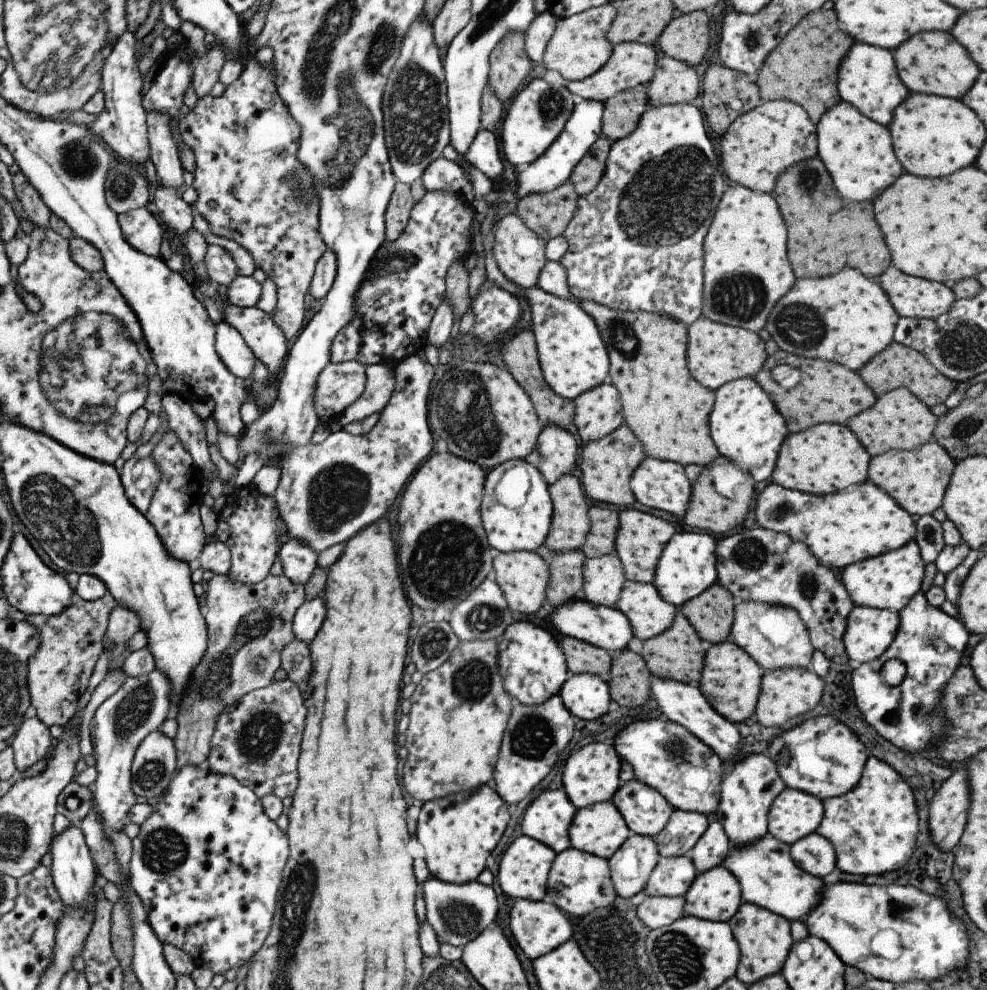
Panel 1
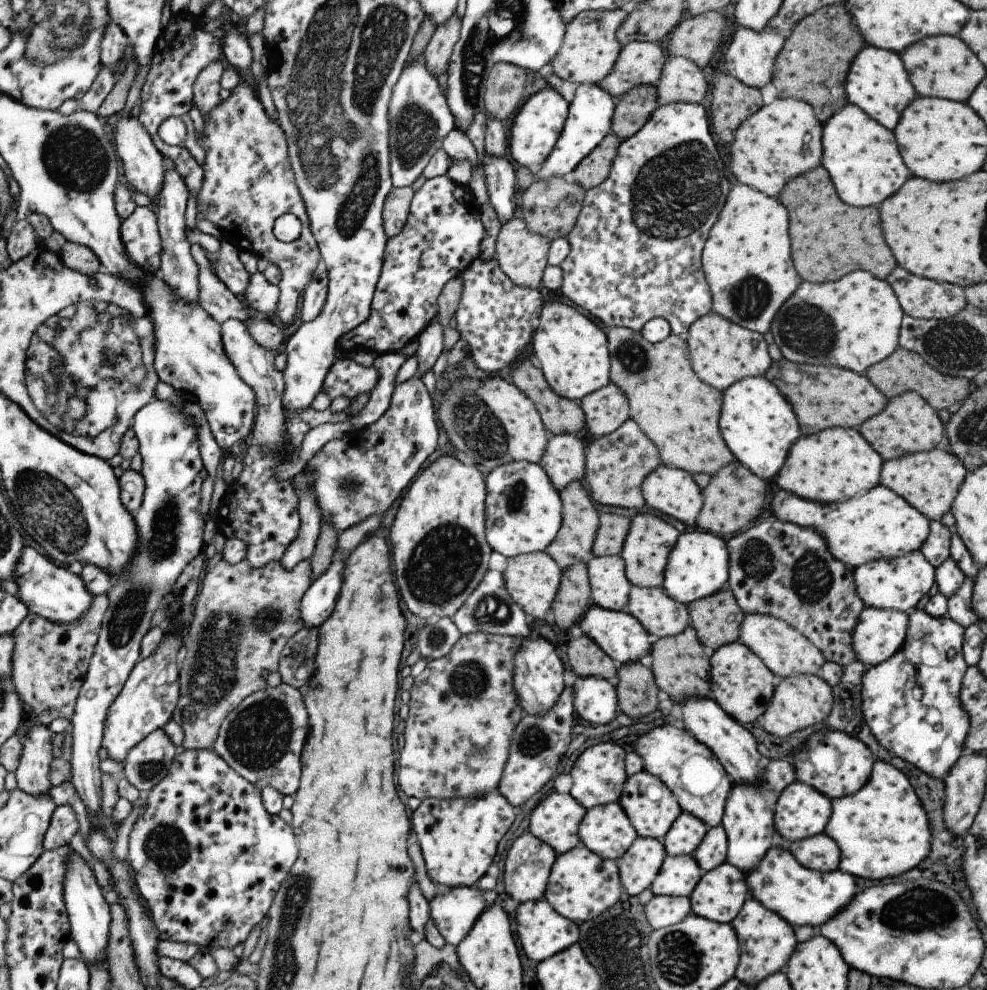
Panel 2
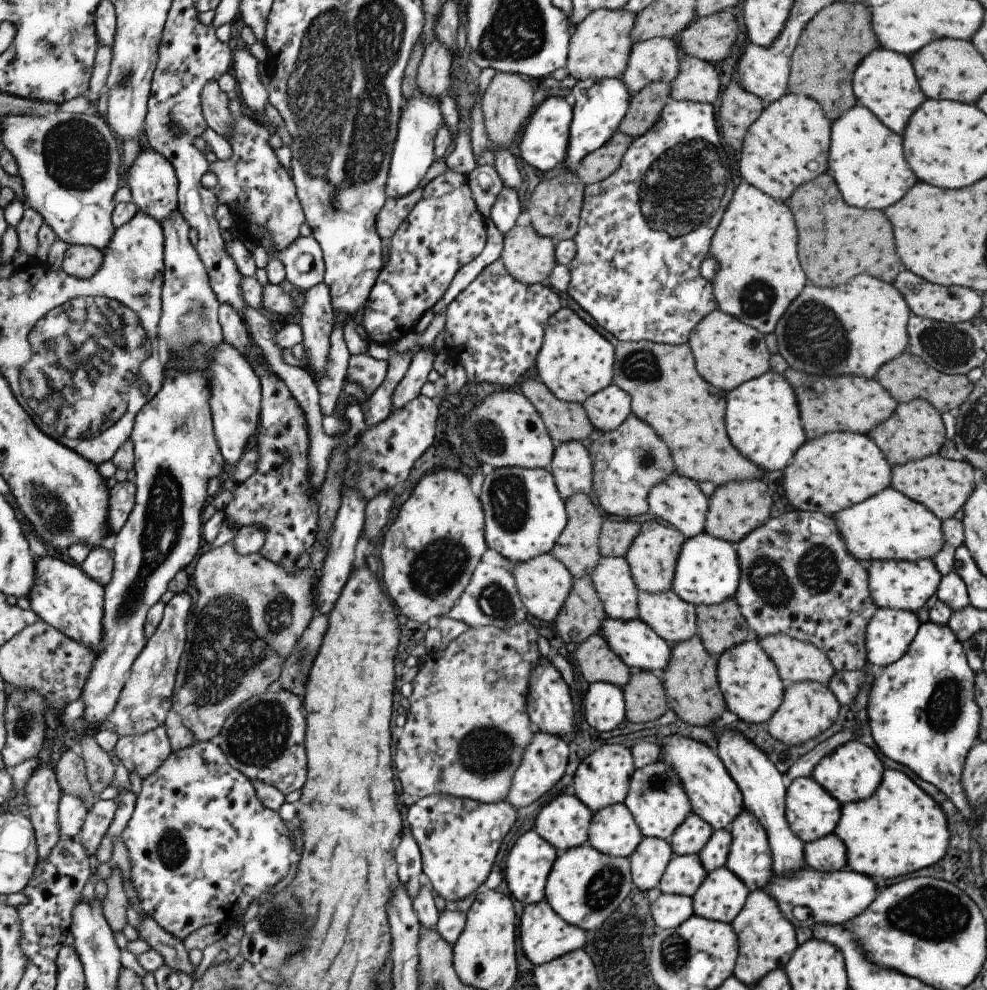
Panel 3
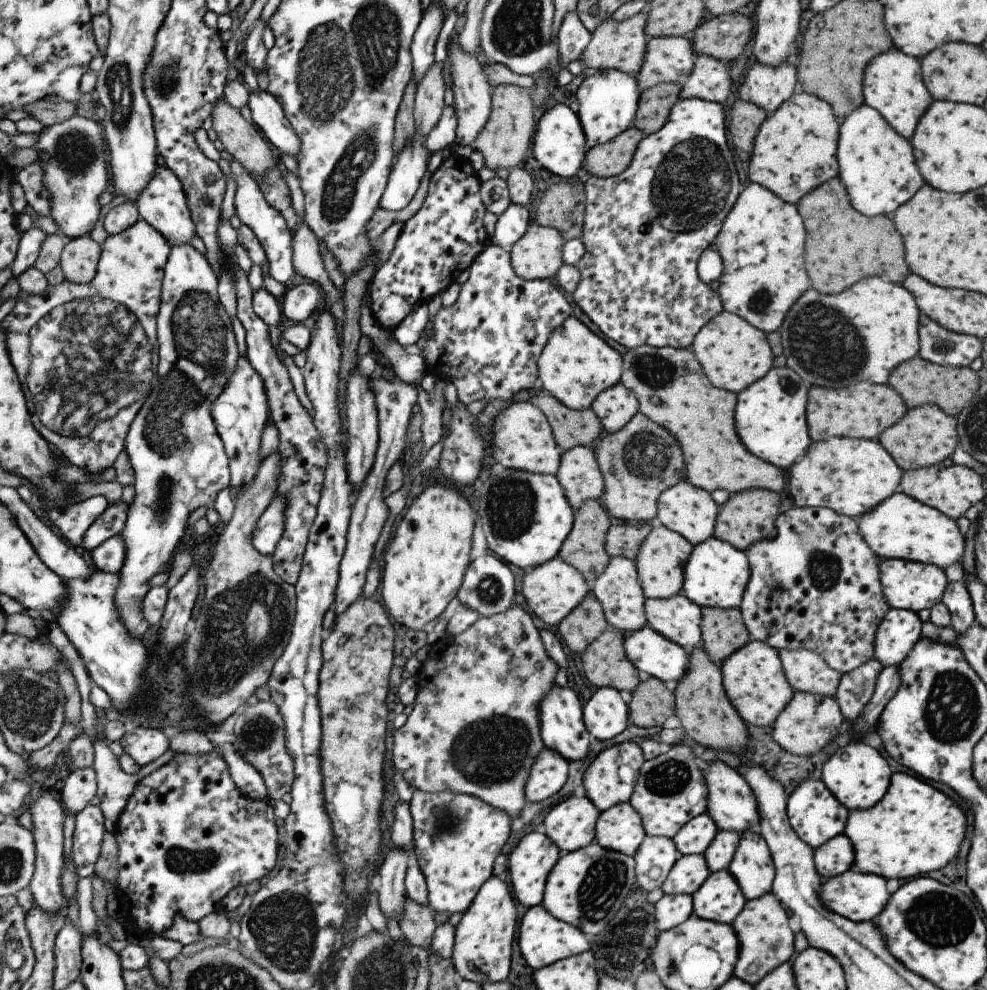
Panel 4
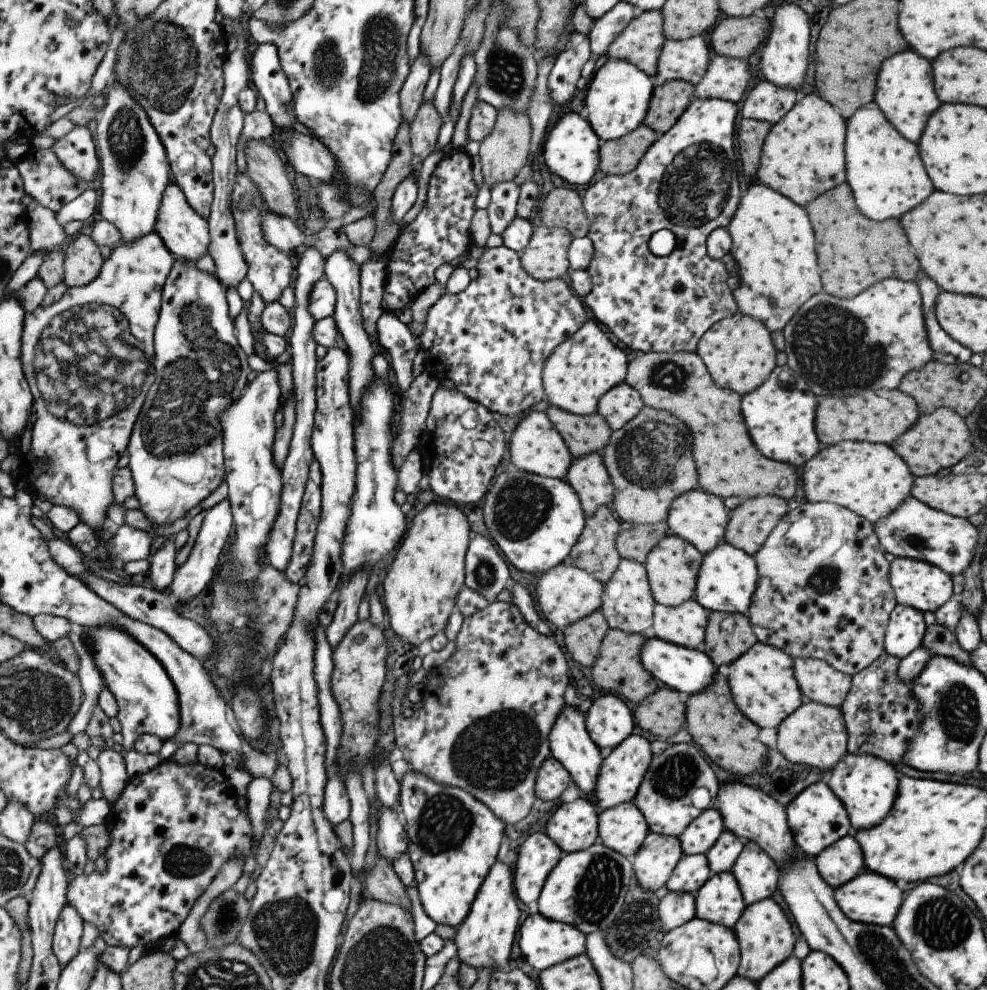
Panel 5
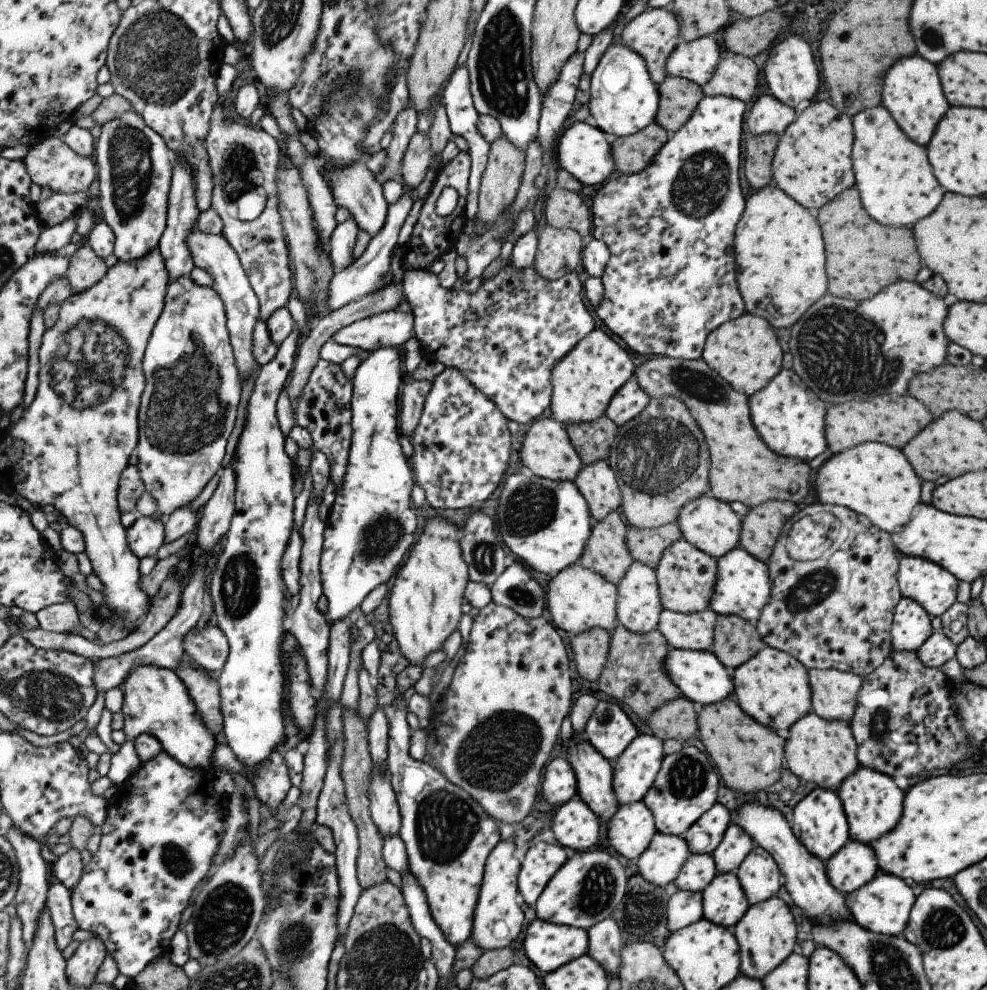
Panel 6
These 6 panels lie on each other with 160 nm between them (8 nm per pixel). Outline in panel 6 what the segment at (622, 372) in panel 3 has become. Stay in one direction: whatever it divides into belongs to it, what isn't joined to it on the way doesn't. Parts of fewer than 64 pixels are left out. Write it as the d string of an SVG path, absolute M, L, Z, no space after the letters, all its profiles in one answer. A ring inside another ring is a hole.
M657 356L634 368L632 375L639 389L649 399L672 397L679 400L703 432L711 458L707 494L725 503L738 501L754 508L765 500L800 503L809 488L809 466L795 458L777 458L758 438L748 412L748 397L732 390L701 358L675 359Z

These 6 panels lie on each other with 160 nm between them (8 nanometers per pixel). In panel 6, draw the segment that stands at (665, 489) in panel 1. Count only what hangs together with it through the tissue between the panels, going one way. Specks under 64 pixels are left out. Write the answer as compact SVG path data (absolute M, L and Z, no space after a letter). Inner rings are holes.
M709 494L687 502L679 510L676 526L679 528L682 539L695 546L700 552L719 559L729 550L735 549L739 544L740 516L735 514L729 503L716 500Z

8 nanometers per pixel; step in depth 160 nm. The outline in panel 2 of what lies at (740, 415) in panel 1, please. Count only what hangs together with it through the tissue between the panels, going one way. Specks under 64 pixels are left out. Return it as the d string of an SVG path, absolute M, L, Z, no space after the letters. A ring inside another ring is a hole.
M765 376L742 378L722 391L718 427L735 464L743 465L761 480L777 474L789 447L801 435L789 403Z

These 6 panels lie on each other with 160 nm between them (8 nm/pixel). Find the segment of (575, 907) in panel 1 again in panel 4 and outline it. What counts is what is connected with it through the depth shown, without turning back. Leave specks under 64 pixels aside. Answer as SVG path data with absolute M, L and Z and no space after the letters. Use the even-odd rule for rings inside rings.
M594 840L583 848L560 855L547 875L541 906L557 920L578 928L584 935L594 937L619 910L624 898L635 883L633 857L601 848Z

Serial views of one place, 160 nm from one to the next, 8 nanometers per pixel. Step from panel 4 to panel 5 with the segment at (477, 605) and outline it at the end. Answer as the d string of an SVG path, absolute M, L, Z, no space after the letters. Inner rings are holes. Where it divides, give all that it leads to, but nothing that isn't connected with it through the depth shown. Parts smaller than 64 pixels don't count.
M483 536L470 538L464 554L463 586L493 603L509 582L509 568L492 540Z

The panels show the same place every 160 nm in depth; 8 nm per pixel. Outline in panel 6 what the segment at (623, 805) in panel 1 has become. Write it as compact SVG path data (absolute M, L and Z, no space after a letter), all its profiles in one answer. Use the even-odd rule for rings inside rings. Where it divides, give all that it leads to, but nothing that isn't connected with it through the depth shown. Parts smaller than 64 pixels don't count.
M683 746L679 752L663 756L653 784L640 801L649 808L657 832L680 836L699 819L701 814L714 806L719 780L713 769L710 758L693 746Z

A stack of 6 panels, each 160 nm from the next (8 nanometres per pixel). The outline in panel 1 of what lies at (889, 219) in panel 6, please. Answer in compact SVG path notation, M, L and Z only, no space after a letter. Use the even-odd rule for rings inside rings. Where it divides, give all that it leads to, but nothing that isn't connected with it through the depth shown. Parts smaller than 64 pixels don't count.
M840 100L835 103L815 125L816 155L843 198L853 202L873 200L904 172L895 158L888 128L863 116L848 102Z

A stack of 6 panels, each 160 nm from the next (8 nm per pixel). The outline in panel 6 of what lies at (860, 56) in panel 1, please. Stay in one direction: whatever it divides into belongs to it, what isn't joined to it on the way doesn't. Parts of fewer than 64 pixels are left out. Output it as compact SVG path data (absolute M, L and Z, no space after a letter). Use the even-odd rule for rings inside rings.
M918 55L900 58L883 76L880 106L888 110L899 129L915 144L926 147L937 122L943 118L949 104L943 96L937 68Z

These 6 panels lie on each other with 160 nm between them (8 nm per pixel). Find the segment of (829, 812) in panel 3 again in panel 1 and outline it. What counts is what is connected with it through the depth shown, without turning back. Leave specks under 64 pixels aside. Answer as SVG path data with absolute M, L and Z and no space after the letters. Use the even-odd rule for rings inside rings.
M784 788L769 807L767 833L778 842L793 844L815 832L822 814L822 804L818 798L803 791Z

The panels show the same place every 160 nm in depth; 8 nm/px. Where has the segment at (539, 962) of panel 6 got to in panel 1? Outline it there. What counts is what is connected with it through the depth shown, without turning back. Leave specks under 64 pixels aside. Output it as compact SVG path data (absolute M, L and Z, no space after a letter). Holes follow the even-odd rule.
M519 899L515 900L509 911L509 930L515 944L532 961L571 939L571 925L566 917L555 905L546 904L543 901Z

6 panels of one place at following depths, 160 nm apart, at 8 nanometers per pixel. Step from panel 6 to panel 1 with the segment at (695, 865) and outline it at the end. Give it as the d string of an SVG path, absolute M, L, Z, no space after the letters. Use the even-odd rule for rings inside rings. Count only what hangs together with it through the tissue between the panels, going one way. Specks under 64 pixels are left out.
M687 855L660 857L642 891L646 897L682 897L697 873Z

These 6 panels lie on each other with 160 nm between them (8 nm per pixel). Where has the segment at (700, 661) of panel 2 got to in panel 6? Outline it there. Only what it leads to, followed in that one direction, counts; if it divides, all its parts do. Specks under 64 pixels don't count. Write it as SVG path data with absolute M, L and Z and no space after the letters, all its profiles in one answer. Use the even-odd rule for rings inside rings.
M733 696L703 706L701 712L697 712L697 732L712 765L729 790L740 795L755 794L779 780L781 768L785 766L785 740L744 714Z

